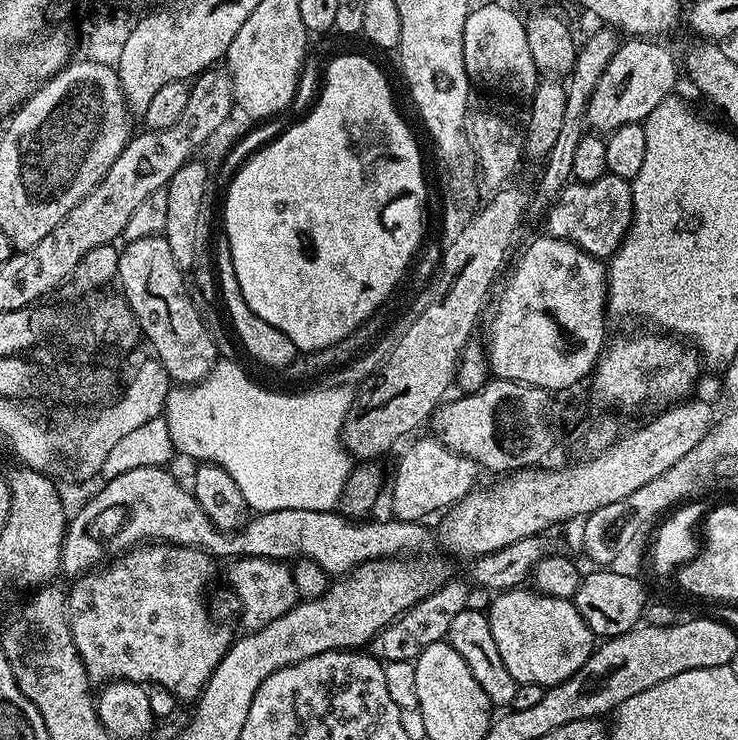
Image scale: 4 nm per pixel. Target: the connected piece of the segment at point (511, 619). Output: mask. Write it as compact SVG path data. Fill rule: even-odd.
M528 586L510 588L491 599L492 605L486 608L490 634L494 634L498 654L502 654L502 662L517 684L537 684L550 689L570 678L592 656L592 631L572 600L543 596Z

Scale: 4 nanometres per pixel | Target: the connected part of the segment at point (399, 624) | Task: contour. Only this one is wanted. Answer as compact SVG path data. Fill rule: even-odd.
M452 580L441 583L429 596L422 598L410 610L406 610L398 618L394 618L376 637L371 640L370 652L377 660L385 665L404 664L414 662L426 646L434 646L434 642L445 639L450 630L450 622L454 622L457 614L469 607L468 600L469 585L460 580ZM468 587L468 588L467 588Z

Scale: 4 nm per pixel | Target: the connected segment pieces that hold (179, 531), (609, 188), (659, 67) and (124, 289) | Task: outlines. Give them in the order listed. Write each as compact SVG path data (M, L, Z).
M167 467L140 468L129 470L118 475L113 480L107 481L105 487L97 496L92 496L68 521L68 529L64 531L60 566L63 575L79 578L86 572L93 571L124 555L137 544L159 542L161 544L181 544L191 548L200 548L208 552L213 558L228 556L239 558L241 556L257 556L267 560L292 562L303 558L316 562L322 570L326 570L329 577L339 578L353 572L360 564L371 560L387 560L400 558L405 554L420 554L428 544L428 532L423 523L415 520L372 520L357 522L339 511L323 512L322 510L270 510L253 515L239 528L237 532L223 532L206 518L206 510L196 501L195 496L187 487L184 488L168 473Z
M605 174L589 184L569 182L556 196L556 201L548 207L547 235L568 240L577 244L586 254L595 256L604 262L616 253L624 236L632 225L634 202L632 201L632 185L627 180L611 174Z
M628 38L610 58L606 70L598 78L594 92L590 94L586 124L600 134L618 130L618 126L639 124L658 106L658 102L673 95L676 84L678 56L656 38Z
M161 234L129 240L124 246L125 248L119 249L120 257L114 266L114 272L120 279L119 291L130 306L143 339L144 336L148 339L149 346L153 348L151 351L169 372L172 382L180 386L196 384L206 378L206 374L210 374L210 370L216 365L216 340L208 333L199 310L192 305L192 296L188 293L187 282L184 281L185 273L178 266L178 262L174 262L174 254L170 254L170 242L166 242L166 238Z

